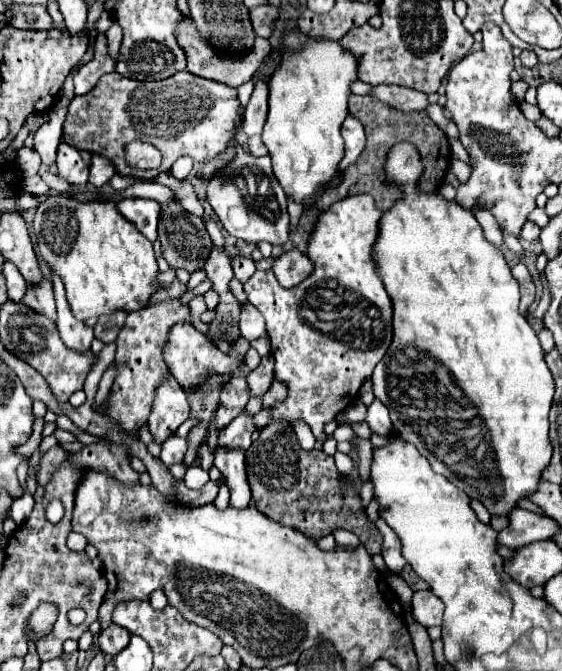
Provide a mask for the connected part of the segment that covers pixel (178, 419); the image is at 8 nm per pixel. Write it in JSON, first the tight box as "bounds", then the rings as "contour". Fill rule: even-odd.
{"bounds":[149,371,189,443],"contour":[[[167,371],[163,381],[155,387],[153,407],[149,415],[149,429],[155,435],[155,441],[163,443],[187,419],[189,419],[187,393],[177,383],[177,379]]]}

